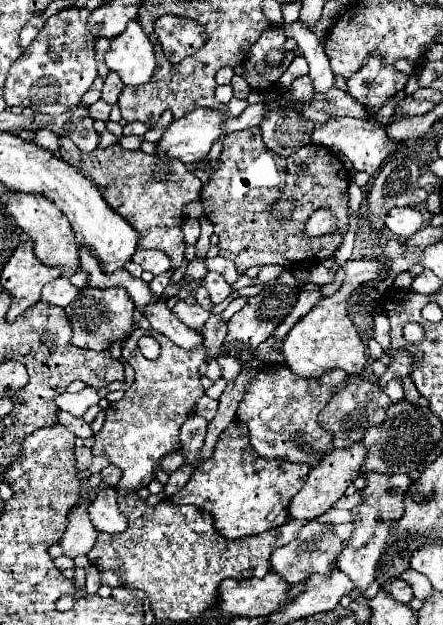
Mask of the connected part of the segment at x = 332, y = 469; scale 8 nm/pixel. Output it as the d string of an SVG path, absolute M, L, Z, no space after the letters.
M354 442L350 448L334 450L332 454L324 456L320 466L312 468L302 490L292 498L292 502L288 506L288 520L314 520L314 518L322 516L324 512L328 512L332 508L332 504L344 496L344 490L352 482L354 472L360 470L364 456L366 456L366 448L362 448L358 442Z

